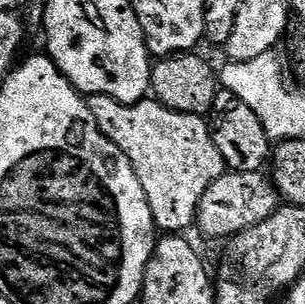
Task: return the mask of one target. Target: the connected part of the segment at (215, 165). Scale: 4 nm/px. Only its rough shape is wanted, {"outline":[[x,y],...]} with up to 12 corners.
{"outline":[[88,98],[153,223],[181,235],[226,173],[204,116]]}

